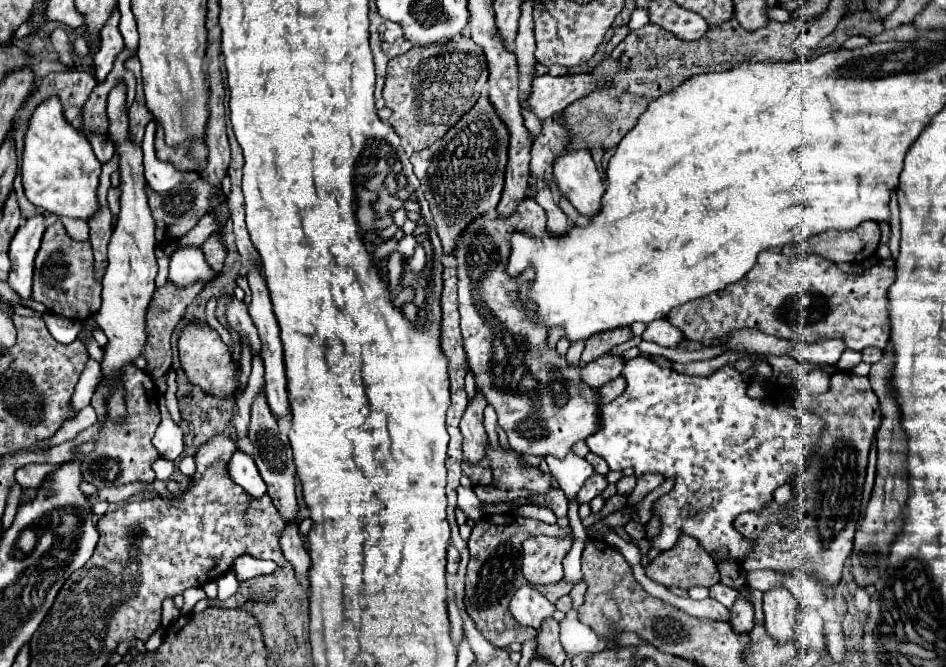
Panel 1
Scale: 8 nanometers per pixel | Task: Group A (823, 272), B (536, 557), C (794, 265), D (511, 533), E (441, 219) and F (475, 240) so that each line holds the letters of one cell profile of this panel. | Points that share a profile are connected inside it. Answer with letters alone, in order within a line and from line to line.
A C
B
D
E
F

